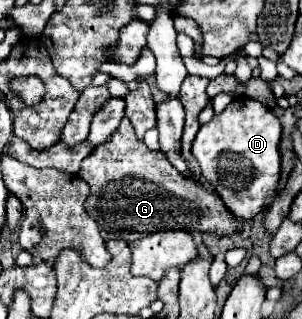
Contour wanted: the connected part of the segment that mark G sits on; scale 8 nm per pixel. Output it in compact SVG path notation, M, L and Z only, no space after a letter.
M124 117L118 131L102 143L102 147L94 147L92 153L82 161L82 169L78 173L90 185L90 197L86 199L86 211L106 233L120 233L120 231L138 231L138 233L156 233L156 231L170 231L182 229L188 233L216 233L216 235L230 235L240 229L242 221L236 219L222 199L208 191L204 185L192 181L190 177L182 177L170 161L160 153L152 151L134 135L132 123Z

